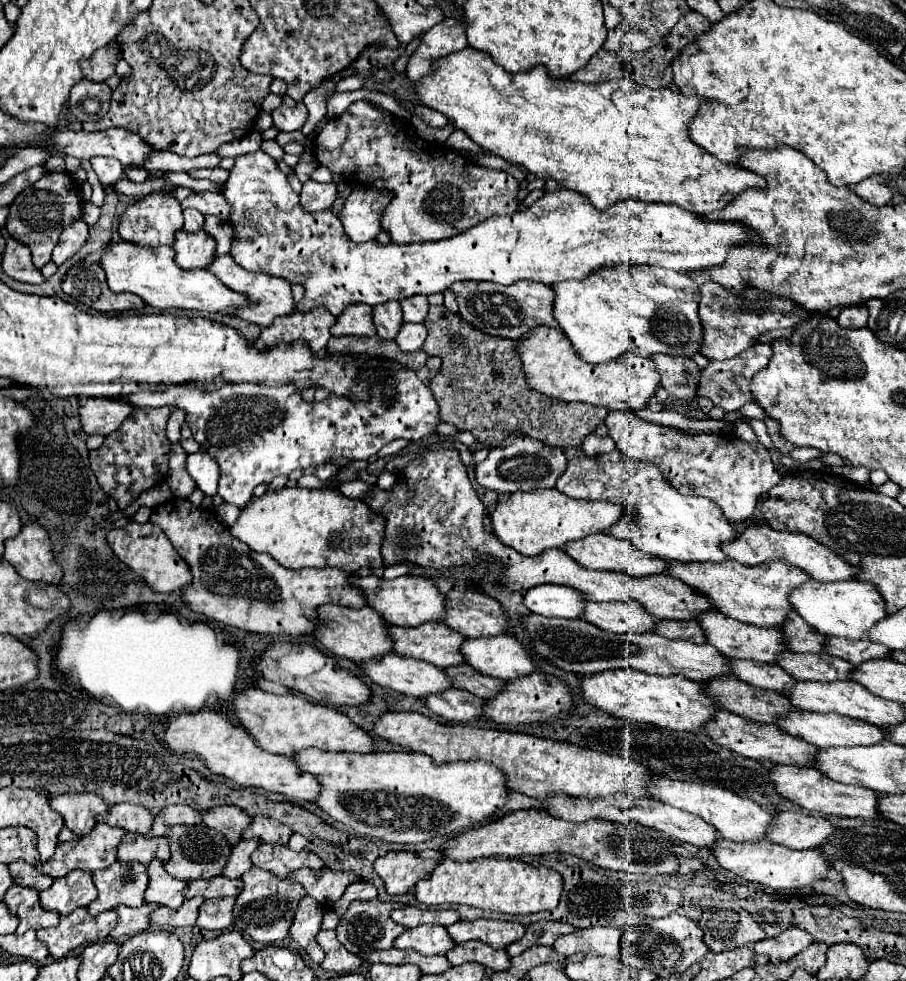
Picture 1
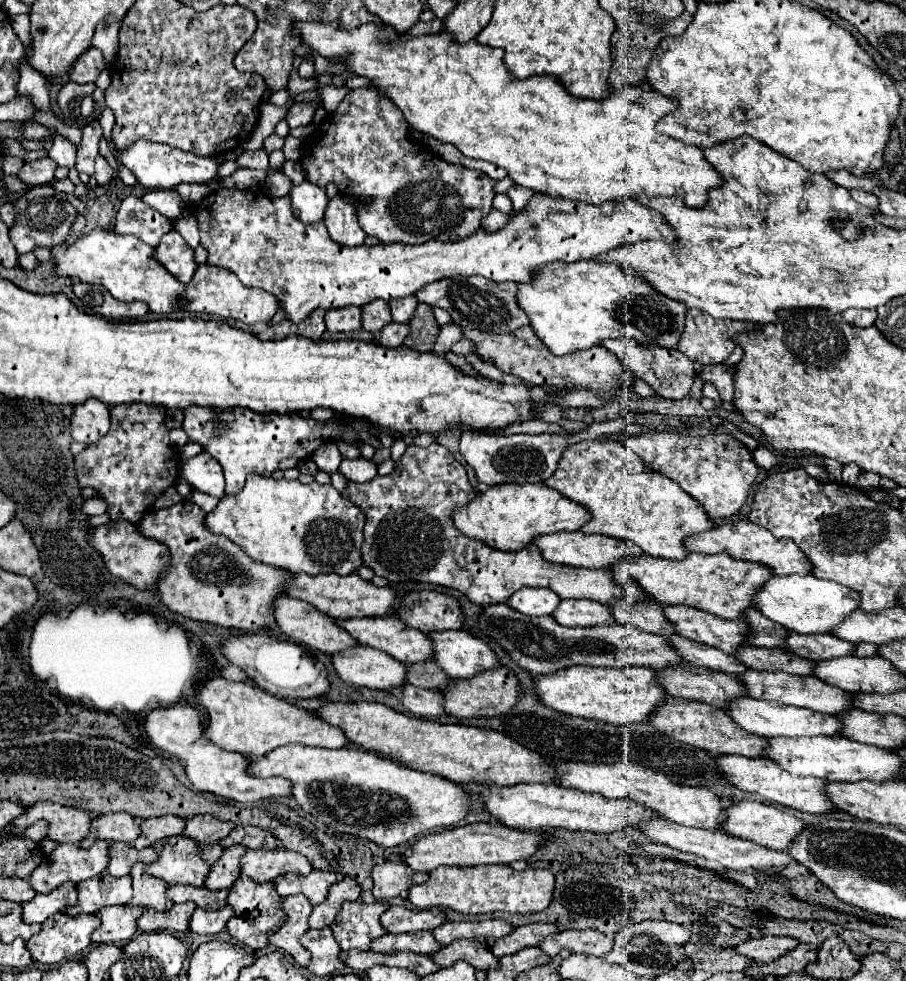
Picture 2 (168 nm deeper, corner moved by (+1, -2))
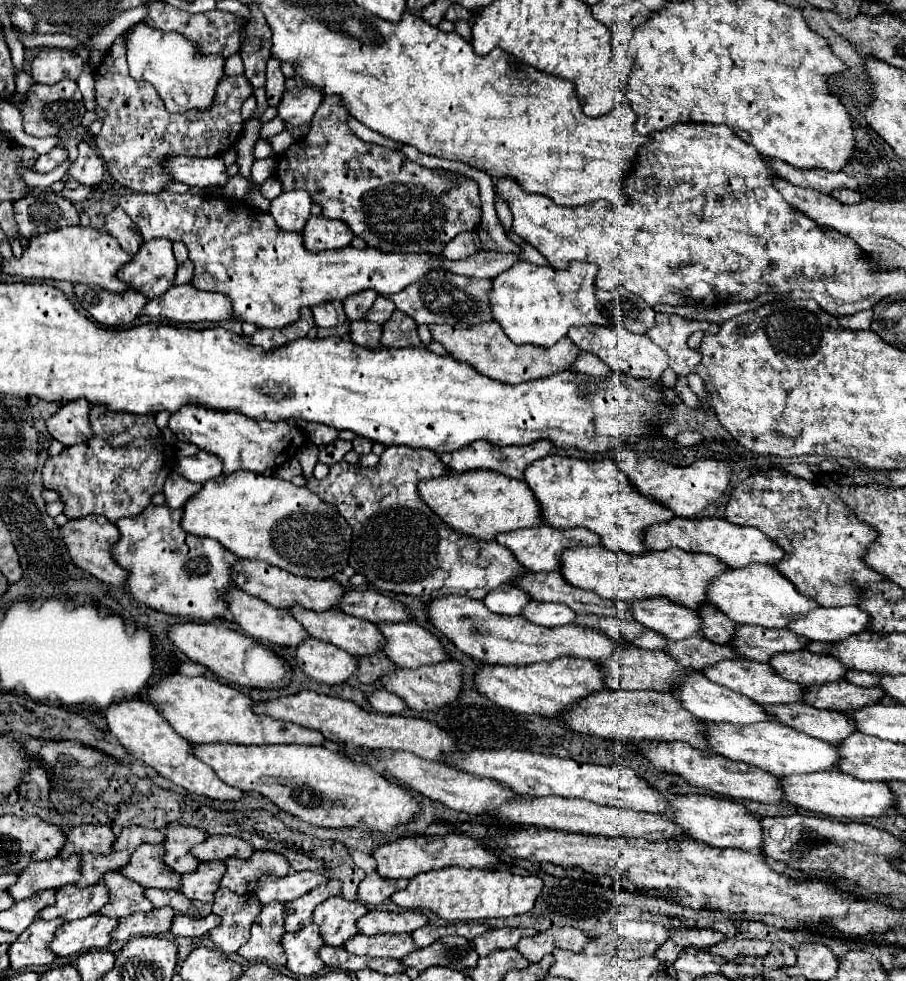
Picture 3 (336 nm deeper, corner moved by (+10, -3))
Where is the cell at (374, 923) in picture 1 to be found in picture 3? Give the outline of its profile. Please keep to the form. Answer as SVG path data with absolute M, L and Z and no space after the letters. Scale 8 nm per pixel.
M331 897L323 901L315 913L313 921L321 927L321 937L327 945L341 947L349 937L355 937L359 933L357 919L363 917L369 909L361 903L347 901L345 897Z

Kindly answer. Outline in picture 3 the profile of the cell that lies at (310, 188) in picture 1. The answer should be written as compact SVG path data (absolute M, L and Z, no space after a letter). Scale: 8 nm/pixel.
M287 191L271 201L269 213L283 231L301 231L311 215L311 197L305 191Z

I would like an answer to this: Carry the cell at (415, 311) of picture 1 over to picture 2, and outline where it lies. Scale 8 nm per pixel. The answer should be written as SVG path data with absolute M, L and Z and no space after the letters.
M404 296L398 300L390 300L388 306L394 322L408 322L410 316L414 314L414 308L418 306L418 300L414 300L414 296Z

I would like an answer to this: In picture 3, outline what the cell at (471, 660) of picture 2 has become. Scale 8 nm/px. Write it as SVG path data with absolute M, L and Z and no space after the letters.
M409 621L409 623L381 623L379 629L387 637L387 645L383 653L395 661L399 667L421 667L421 665L437 665L449 659L439 637L435 637L429 629Z

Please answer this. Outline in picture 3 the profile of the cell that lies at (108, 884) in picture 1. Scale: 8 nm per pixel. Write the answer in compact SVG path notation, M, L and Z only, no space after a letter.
M101 883L83 889L77 885L65 885L57 889L57 903L41 909L39 917L45 921L57 917L61 917L63 921L73 921L97 913L101 905L105 905L105 901L109 901L109 891Z

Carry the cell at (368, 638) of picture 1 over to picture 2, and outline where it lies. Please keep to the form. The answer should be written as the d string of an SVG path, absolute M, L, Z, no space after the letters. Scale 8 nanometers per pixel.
M286 594L278 596L274 600L274 618L276 618L276 626L282 634L286 634L288 638L292 638L294 642L298 644L304 644L308 648L314 648L314 650L320 650L324 654L334 654L334 652L340 652L342 648L350 648L350 646L358 646L354 644L352 636L346 636L346 632L342 632L338 626L336 626L336 620L318 612L316 608L312 608L310 604L306 602L300 602L296 598L290 598Z

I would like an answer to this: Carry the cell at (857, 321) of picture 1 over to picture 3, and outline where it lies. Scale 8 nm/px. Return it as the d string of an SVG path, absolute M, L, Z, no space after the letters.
M859 311L855 315L845 315L845 317L839 317L839 323L841 327L845 329L869 329L871 325L871 311Z

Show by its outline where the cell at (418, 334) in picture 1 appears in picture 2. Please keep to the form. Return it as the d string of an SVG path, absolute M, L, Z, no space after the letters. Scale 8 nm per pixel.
M390 322L386 324L380 332L378 332L378 342L382 346L402 346L404 344L404 338L408 336L408 324L396 324L396 322Z

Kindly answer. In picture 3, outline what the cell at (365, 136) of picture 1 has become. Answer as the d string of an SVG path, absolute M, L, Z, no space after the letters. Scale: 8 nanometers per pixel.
M323 97L323 105L311 121L311 131L277 157L277 177L283 183L283 191L309 191L313 203L321 203L325 217L345 221L367 245L381 247L383 251L441 253L455 235L477 229L481 221L479 185L473 179L463 177L461 185L449 185L449 171L427 169L407 159L401 151L359 139L349 129L349 111L337 97Z

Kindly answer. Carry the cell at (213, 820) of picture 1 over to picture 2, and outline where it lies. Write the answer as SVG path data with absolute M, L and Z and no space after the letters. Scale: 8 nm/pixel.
M200 814L200 816L194 816L194 818L186 820L184 836L192 838L194 842L198 842L200 858L208 866L212 866L222 856L222 852L224 852L222 846L218 846L218 840L228 836L232 828L234 828L234 824L230 824L230 822L214 820L208 814Z

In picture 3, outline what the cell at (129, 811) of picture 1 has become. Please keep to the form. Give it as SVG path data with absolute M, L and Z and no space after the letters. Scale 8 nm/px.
M77 825L67 833L67 843L59 855L67 859L71 853L111 853L115 839L111 825Z

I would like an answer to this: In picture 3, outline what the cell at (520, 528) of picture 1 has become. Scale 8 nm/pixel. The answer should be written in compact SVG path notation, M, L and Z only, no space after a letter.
M495 471L449 473L449 477L421 481L419 493L433 513L437 513L449 527L475 539L495 541L497 533L545 525L545 519L541 519L541 505L529 485Z

